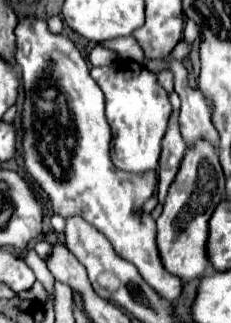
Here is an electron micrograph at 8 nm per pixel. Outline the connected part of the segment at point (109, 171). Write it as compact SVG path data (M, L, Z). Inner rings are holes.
M24 18L16 28L18 48L16 60L22 66L24 80L24 108L22 108L22 156L28 174L38 182L38 186L48 194L52 212L64 218L80 216L94 228L98 228L114 246L116 254L132 262L142 278L166 300L176 300L182 292L180 280L162 268L160 256L156 252L156 222L148 212L142 212L142 204L154 194L158 184L158 172L148 170L142 174L122 172L114 168L110 160L110 126L104 116L102 90L94 84L88 64L82 58L74 42L64 34L52 34L44 20Z

